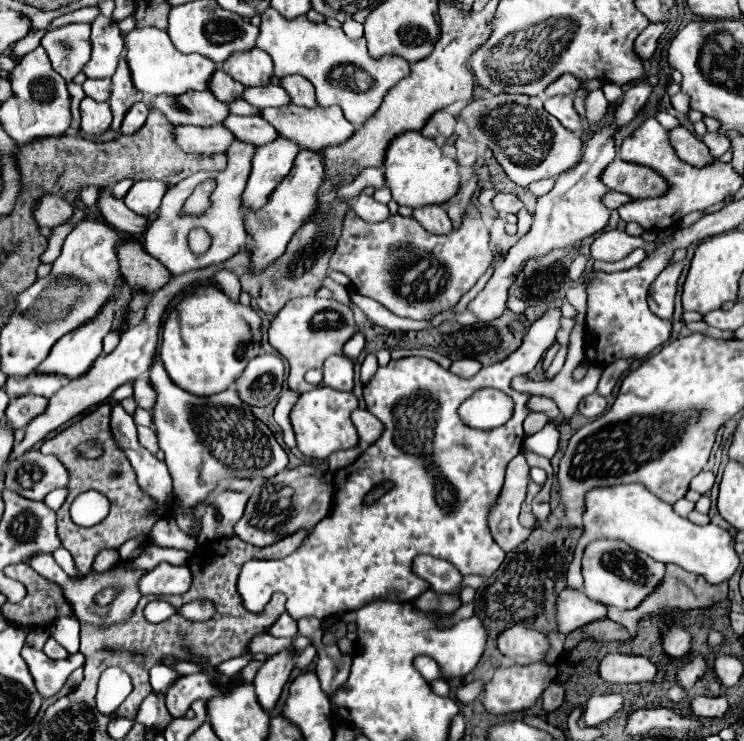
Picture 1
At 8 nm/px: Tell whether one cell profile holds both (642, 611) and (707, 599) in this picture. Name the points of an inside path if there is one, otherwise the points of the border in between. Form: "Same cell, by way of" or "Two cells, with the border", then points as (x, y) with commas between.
Same cell, by way of (692, 602)

